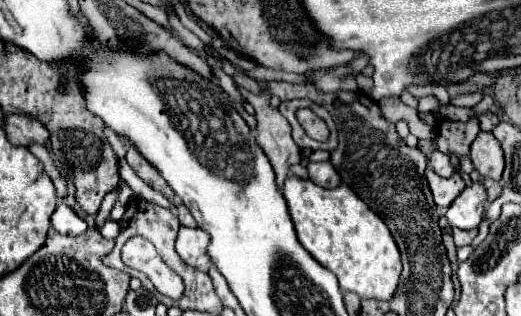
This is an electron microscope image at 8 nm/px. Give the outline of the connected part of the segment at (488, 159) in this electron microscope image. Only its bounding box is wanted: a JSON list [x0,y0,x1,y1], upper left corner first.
[470,132,504,180]

